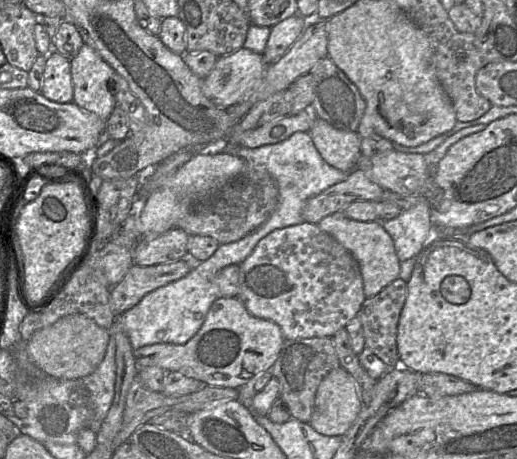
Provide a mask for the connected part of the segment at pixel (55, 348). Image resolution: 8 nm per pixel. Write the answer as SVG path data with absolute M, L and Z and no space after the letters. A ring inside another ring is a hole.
M84 314L61 317L55 323L37 330L24 342L24 350L42 372L58 379L78 379L93 373L102 362L110 340L108 330Z

